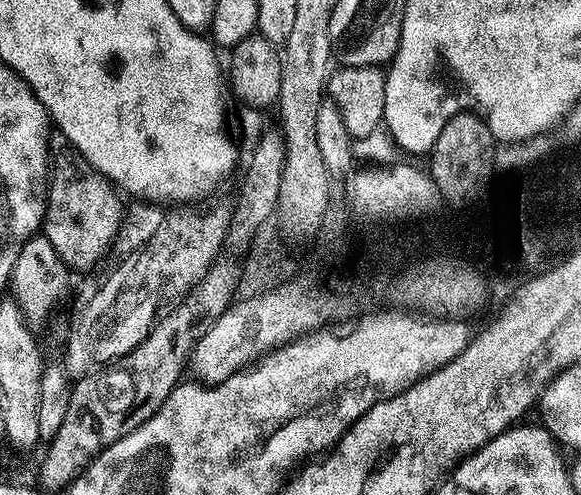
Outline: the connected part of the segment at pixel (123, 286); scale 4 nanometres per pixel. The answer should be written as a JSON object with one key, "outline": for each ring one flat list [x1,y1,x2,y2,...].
{"outline":[[151,202,133,203,135,204,129,204,124,211,122,226,111,252,112,258,115,258,115,271,109,273,99,284,103,292,96,287,91,298,74,314,69,324,63,364,70,375,86,375,92,367,112,363,139,346,151,332,149,322,153,322,155,317,155,302,169,302,179,298,177,294,185,292,185,284,189,286,195,278,203,277,211,268,212,262,222,253,234,212,234,207,229,204,219,204,206,213,181,206,176,209,175,216,172,209]]}

